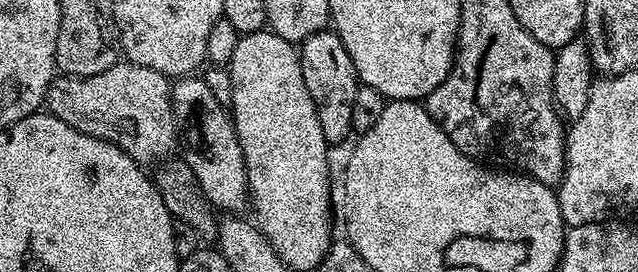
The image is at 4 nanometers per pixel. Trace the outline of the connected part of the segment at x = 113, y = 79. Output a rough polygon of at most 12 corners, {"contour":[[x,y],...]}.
{"contour":[[62,75],[50,116],[142,166],[179,144],[170,77]]}

